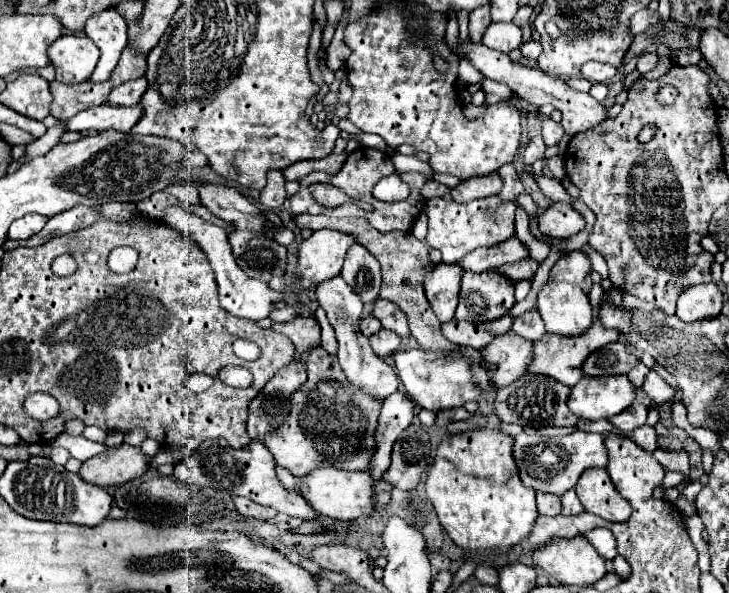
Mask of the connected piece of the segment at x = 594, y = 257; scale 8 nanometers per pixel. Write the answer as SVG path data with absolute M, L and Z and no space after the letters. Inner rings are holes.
M585 245L585 249L583 249L583 253L587 253L589 255L589 259L591 259L591 269L593 271L597 271L597 273L601 273L603 277L607 277L607 267L605 267L605 259L591 247L591 245Z

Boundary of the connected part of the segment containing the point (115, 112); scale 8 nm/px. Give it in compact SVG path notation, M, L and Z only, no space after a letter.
M101 105L101 107L91 107L81 113L77 113L73 119L67 121L67 131L83 131L83 129L93 129L93 131L105 131L109 127L117 131L131 131L139 117L143 115L141 105L131 105L131 107L113 107L113 105Z

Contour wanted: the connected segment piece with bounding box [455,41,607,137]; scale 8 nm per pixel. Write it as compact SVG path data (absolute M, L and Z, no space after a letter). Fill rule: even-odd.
M459 41L459 49L455 49L455 53L461 57L467 57L471 59L471 63L489 79L493 81L499 81L499 83L505 83L511 87L513 93L517 93L523 101L531 103L535 109L541 107L541 105L553 105L557 109L563 109L563 129L567 135L577 135L577 133L583 133L595 125L599 125L605 117L607 117L607 109L601 107L599 101L595 101L589 93L581 93L581 91L575 91L571 87L565 85L563 79L559 77L549 77L547 73L541 73L541 69L535 69L535 67L527 67L527 65L521 65L521 63L513 63L509 59L509 55L501 53L501 51L495 51L495 49L489 49L485 45L475 45L471 41Z

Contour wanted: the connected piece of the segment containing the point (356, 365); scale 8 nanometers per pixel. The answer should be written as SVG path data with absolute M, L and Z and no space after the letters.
M333 277L329 281L323 281L323 285L317 285L315 289L315 297L319 301L319 305L325 309L327 313L327 319L329 323L333 325L335 329L335 335L337 335L337 341L339 341L339 353L337 353L337 359L347 375L347 379L357 385L363 393L367 395L375 395L379 399L385 399L389 397L391 393L397 391L399 387L399 379L393 371L391 365L387 365L387 361L379 359L371 345L369 345L369 339L365 339L361 333L359 333L359 319L361 319L361 311L363 311L363 303L361 303L361 297L357 297L357 293L353 293L353 289L349 289L349 285L341 279L341 277Z

